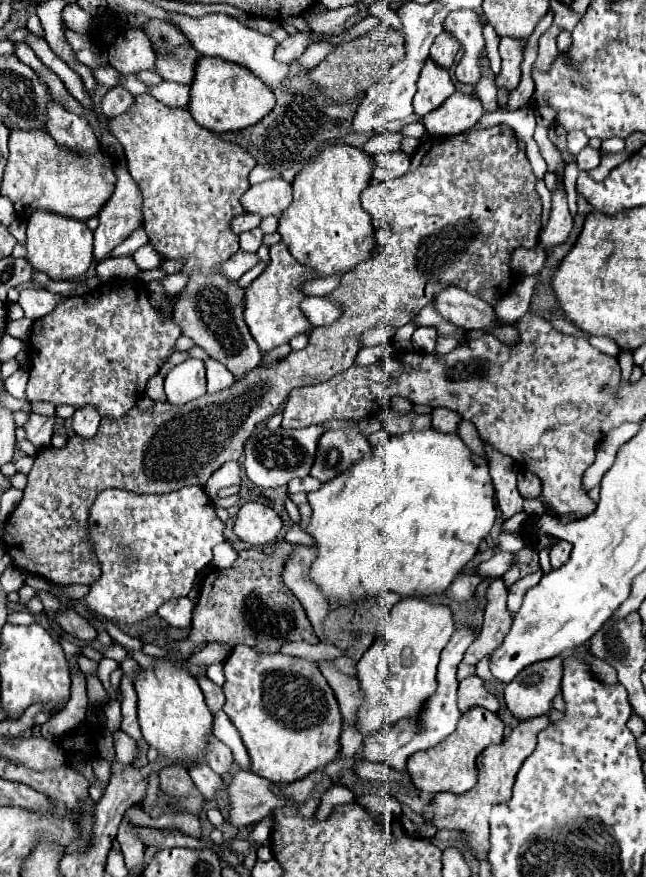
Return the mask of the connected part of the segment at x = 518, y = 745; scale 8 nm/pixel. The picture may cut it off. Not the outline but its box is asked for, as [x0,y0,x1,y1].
[421,716,549,860]

